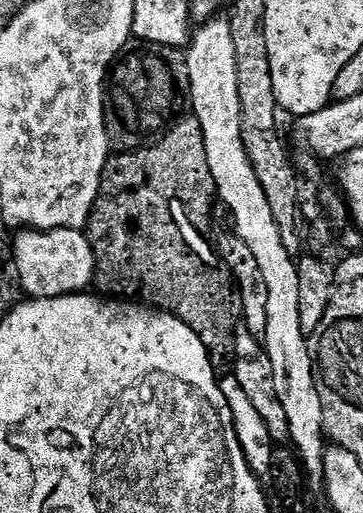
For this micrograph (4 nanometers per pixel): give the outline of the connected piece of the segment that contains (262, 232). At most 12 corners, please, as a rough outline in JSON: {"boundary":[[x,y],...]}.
{"boundary":[[230,19],[194,29],[190,107],[269,289],[262,343],[306,479],[325,433],[296,257],[241,138]]}

